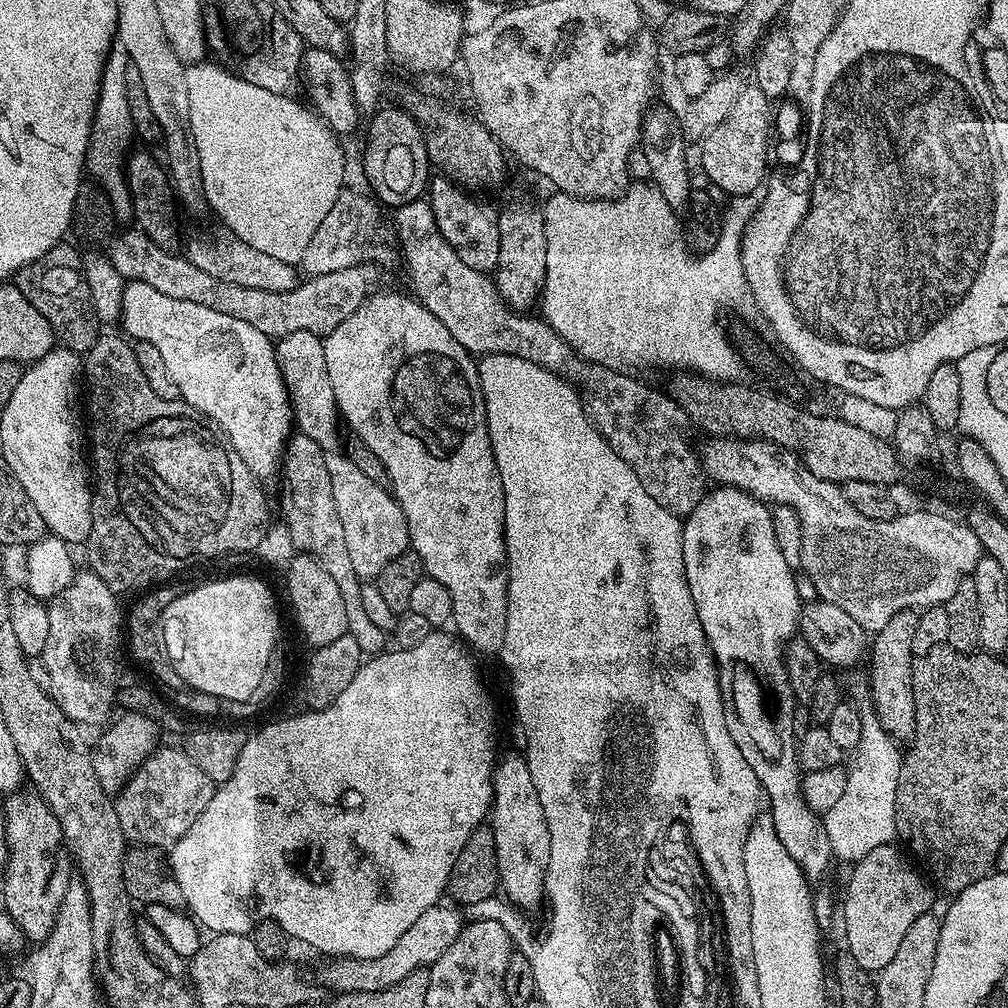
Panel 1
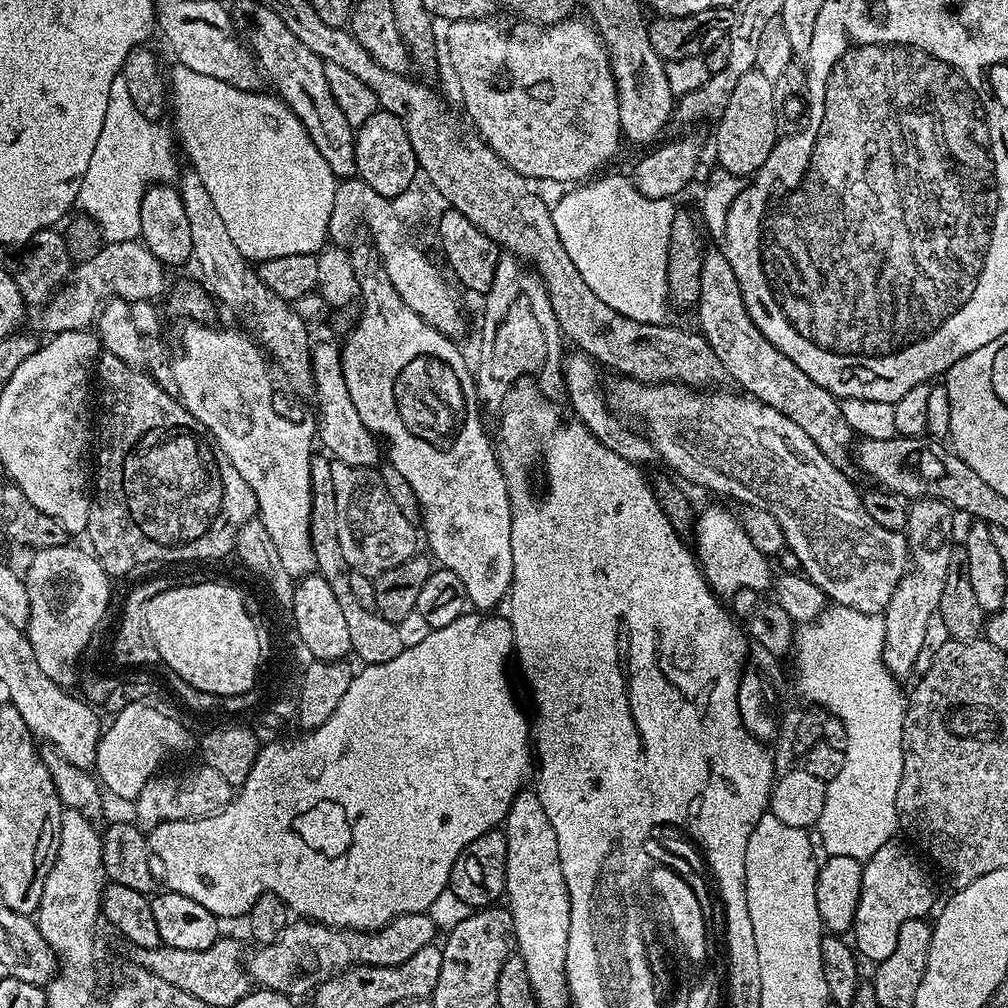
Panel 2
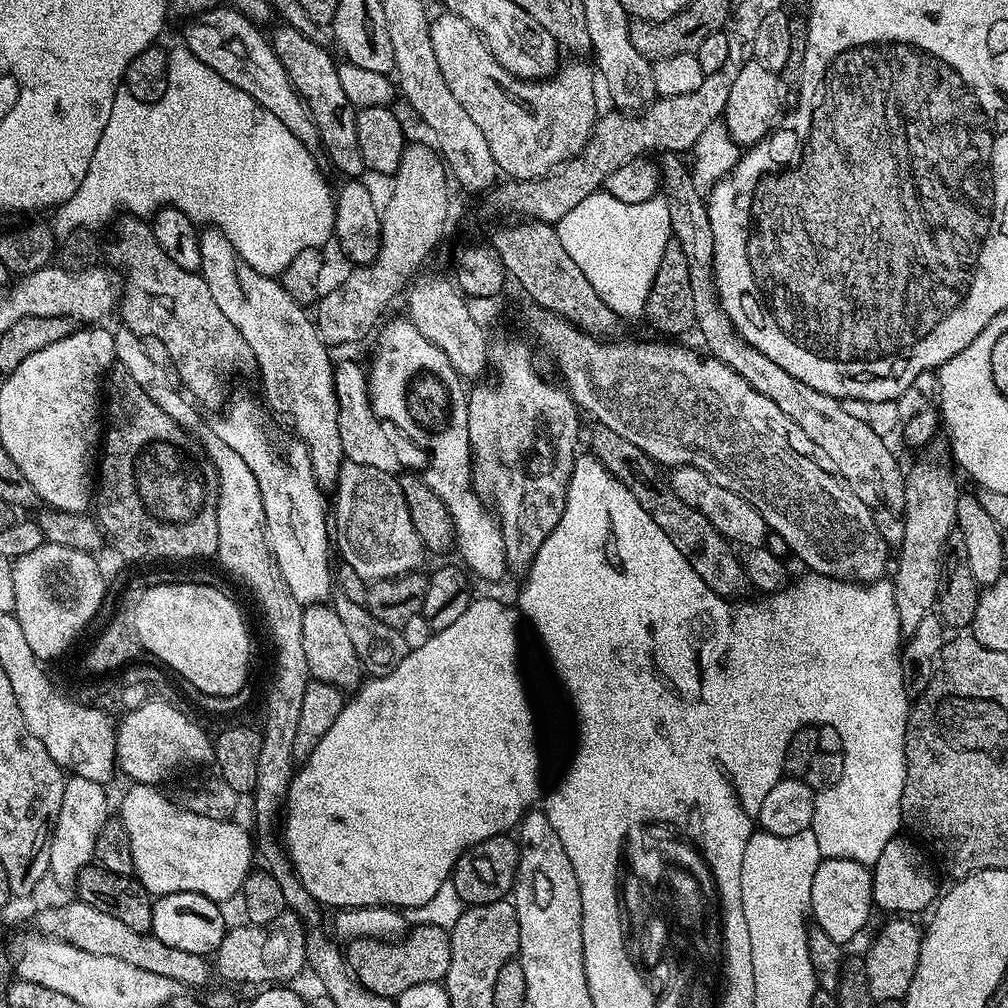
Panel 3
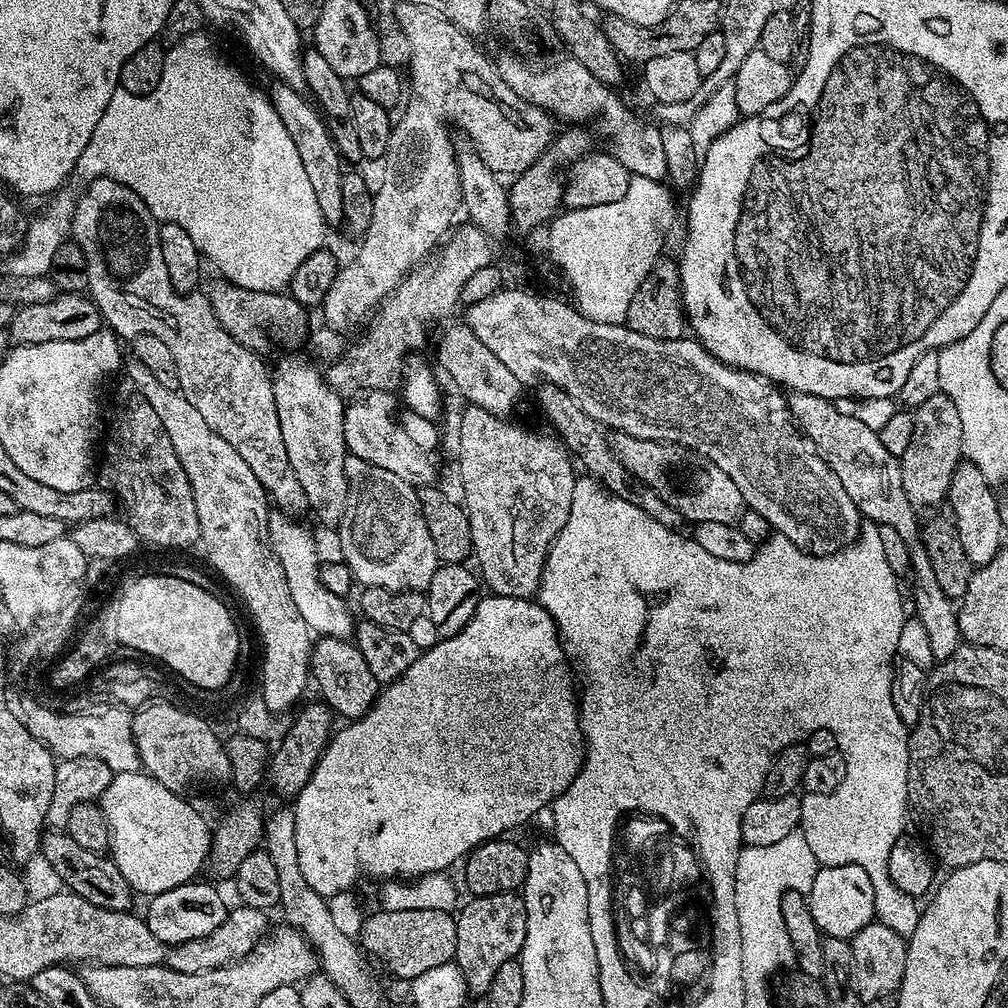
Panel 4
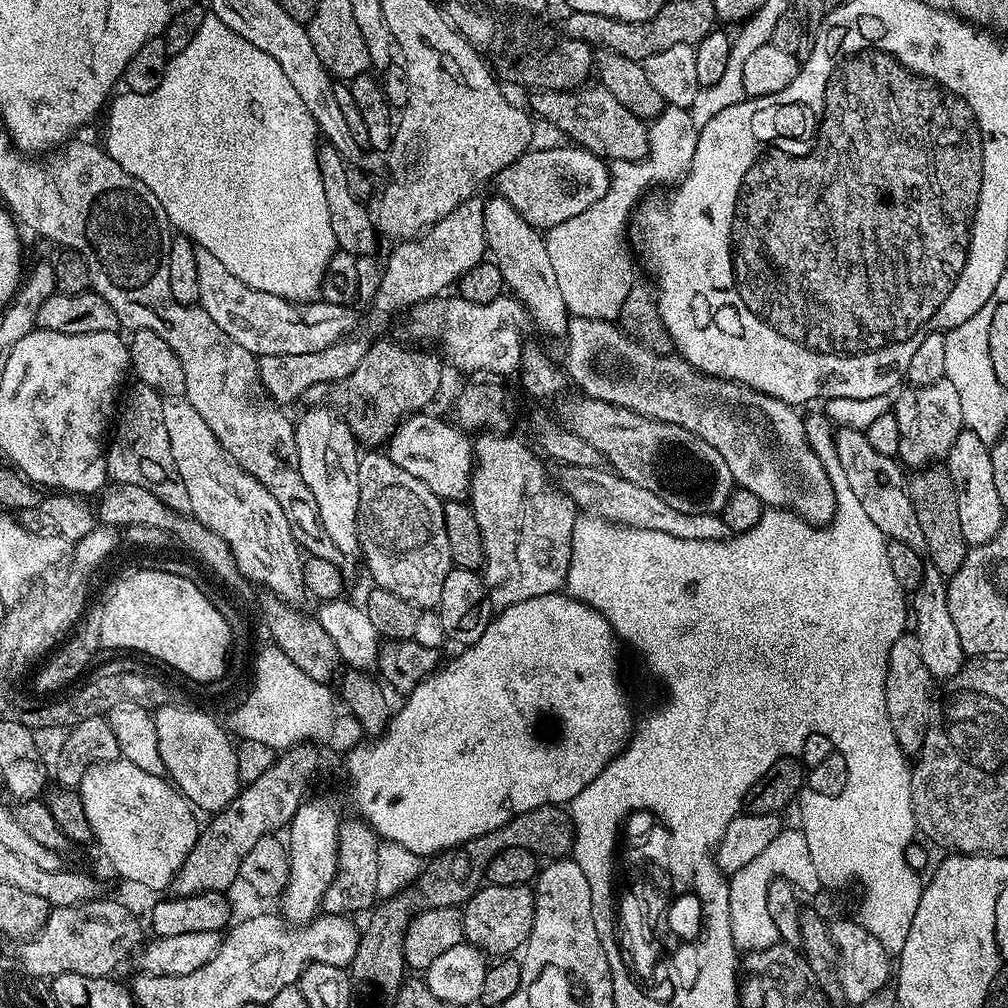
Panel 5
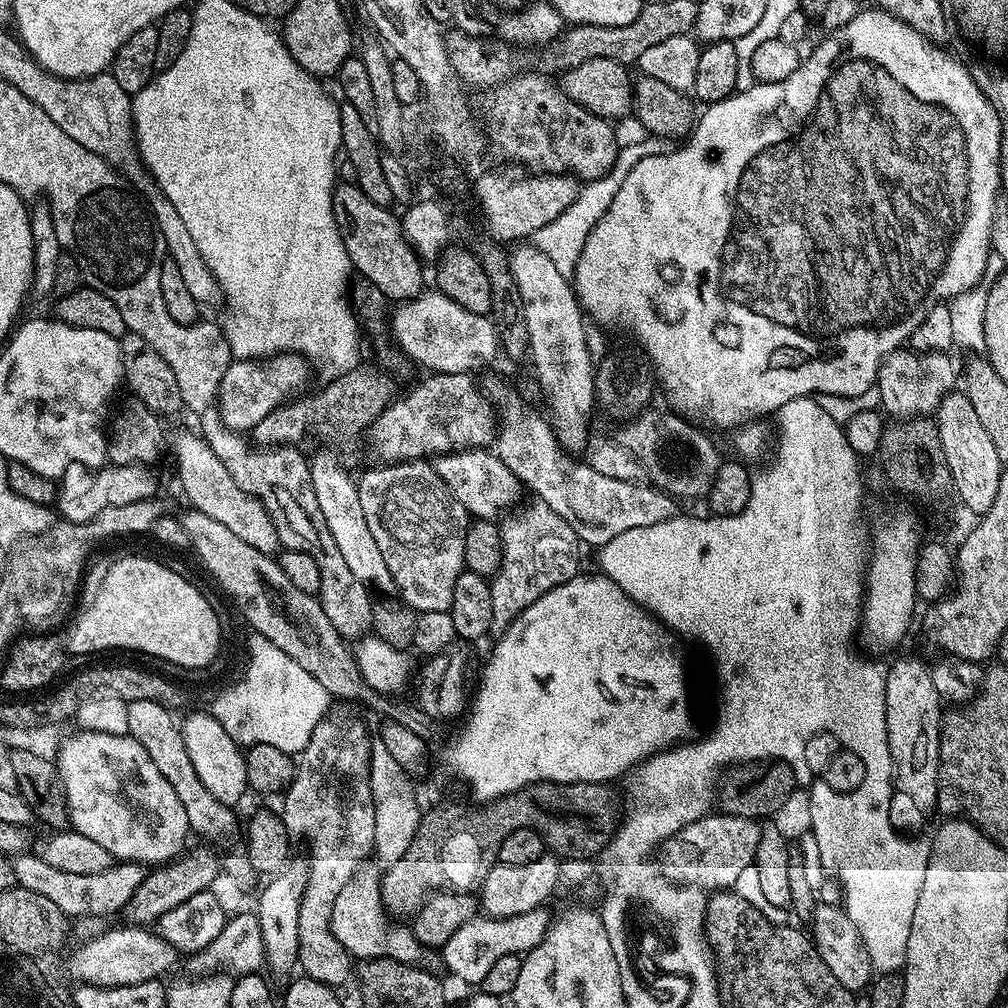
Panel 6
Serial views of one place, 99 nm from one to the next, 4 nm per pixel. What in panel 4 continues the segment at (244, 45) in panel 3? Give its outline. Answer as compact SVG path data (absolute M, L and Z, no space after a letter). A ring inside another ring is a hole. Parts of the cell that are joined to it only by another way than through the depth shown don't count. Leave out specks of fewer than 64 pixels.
M281 82L276 86L277 88L270 92L272 105L278 116L282 118L288 133L294 138L294 146L298 146L302 167L306 169L306 178L310 178L310 186L314 186L318 206L324 215L324 223L328 226L341 223L344 220L342 190L340 189L342 167L340 168L340 152L332 145L332 136L328 133L327 126L329 125L303 91L296 91Z

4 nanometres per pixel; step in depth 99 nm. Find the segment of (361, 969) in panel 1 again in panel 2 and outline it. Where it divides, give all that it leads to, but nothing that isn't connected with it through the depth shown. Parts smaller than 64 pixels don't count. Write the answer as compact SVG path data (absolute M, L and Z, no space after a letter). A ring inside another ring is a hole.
M411 912L405 916L395 916L395 918L393 918L390 923L384 925L382 928L375 930L353 930L351 928L337 928L326 924L321 924L315 920L310 920L307 918L296 918L287 924L287 926L285 926L285 928L282 930L282 934L277 938L277 940L270 942L269 944L259 945L259 947L255 949L257 952L254 953L252 957L247 957L246 971L249 977L251 977L251 979L255 981L259 987L268 988L271 990L271 992L280 992L283 996L299 998L303 992L309 991L308 993L311 993L313 989L323 984L325 980L330 979L331 976L340 974L345 970L351 970L355 968L357 964L373 964L374 966L398 966L402 962L406 962L406 958L414 958L414 954L418 954L418 950L422 950L422 946L433 943L433 941L437 939L435 936L438 936L438 929L436 928L435 923L431 920L428 914L422 912Z

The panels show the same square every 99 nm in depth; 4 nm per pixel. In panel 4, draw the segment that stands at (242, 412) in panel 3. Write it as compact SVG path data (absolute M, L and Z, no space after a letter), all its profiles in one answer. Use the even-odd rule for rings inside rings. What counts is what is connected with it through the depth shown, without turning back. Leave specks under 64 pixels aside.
M276 510L268 517L268 543L271 544L282 570L286 574L286 586L290 586L290 598L298 606L298 614L308 628L321 637L349 639L354 632L354 619L344 603L345 597L330 594L320 581L321 557L316 557L316 540L299 524L299 519Z

